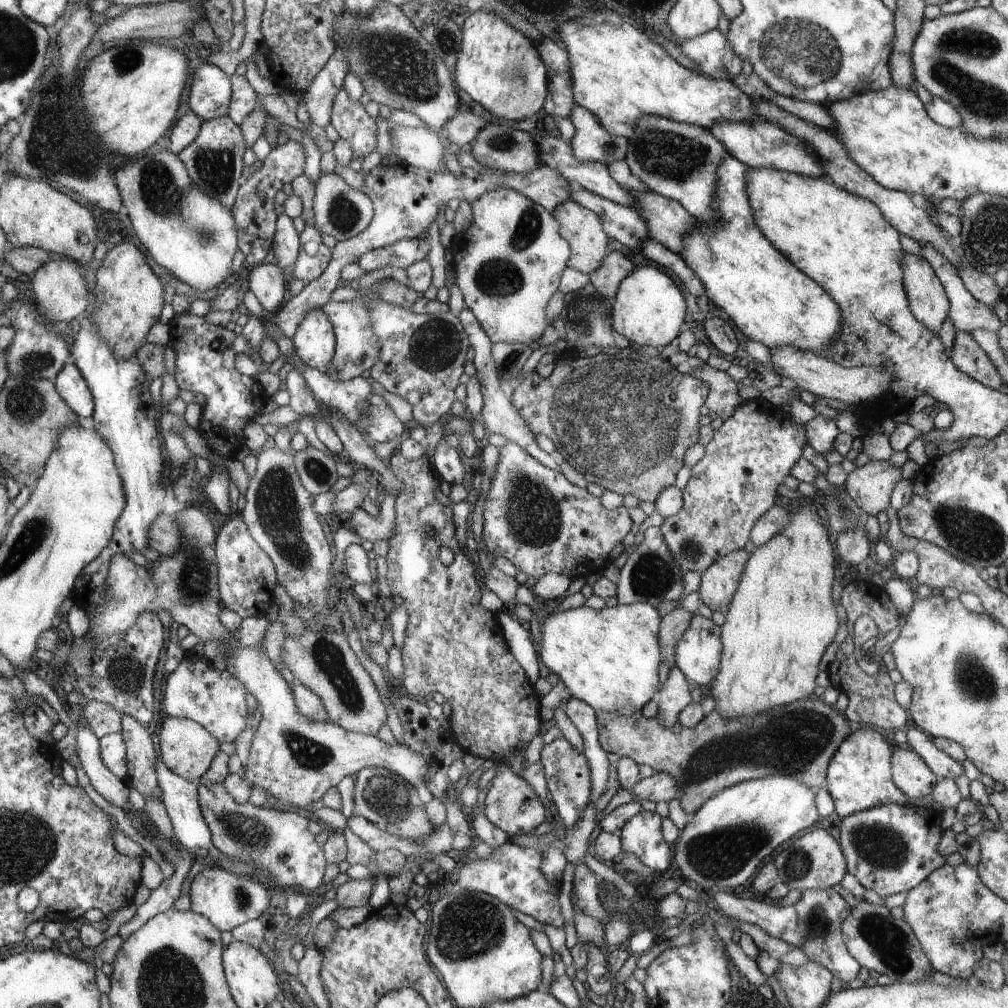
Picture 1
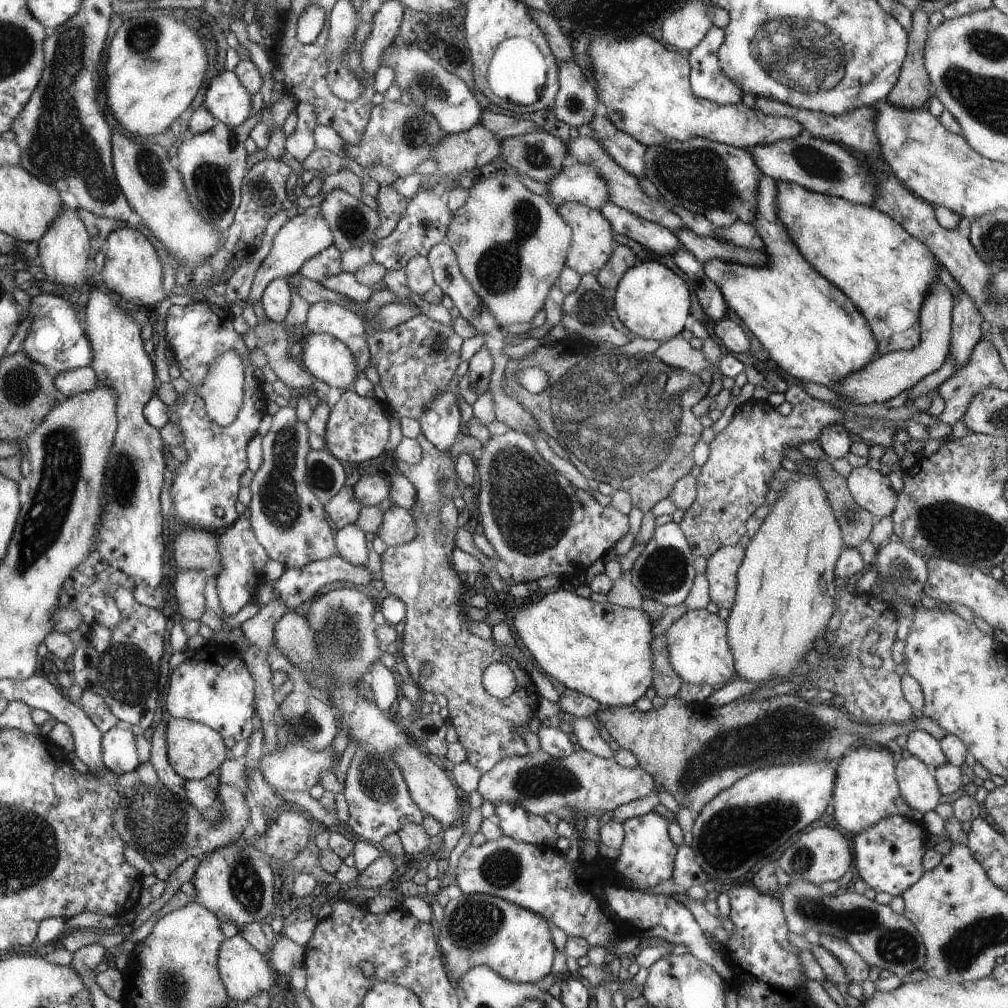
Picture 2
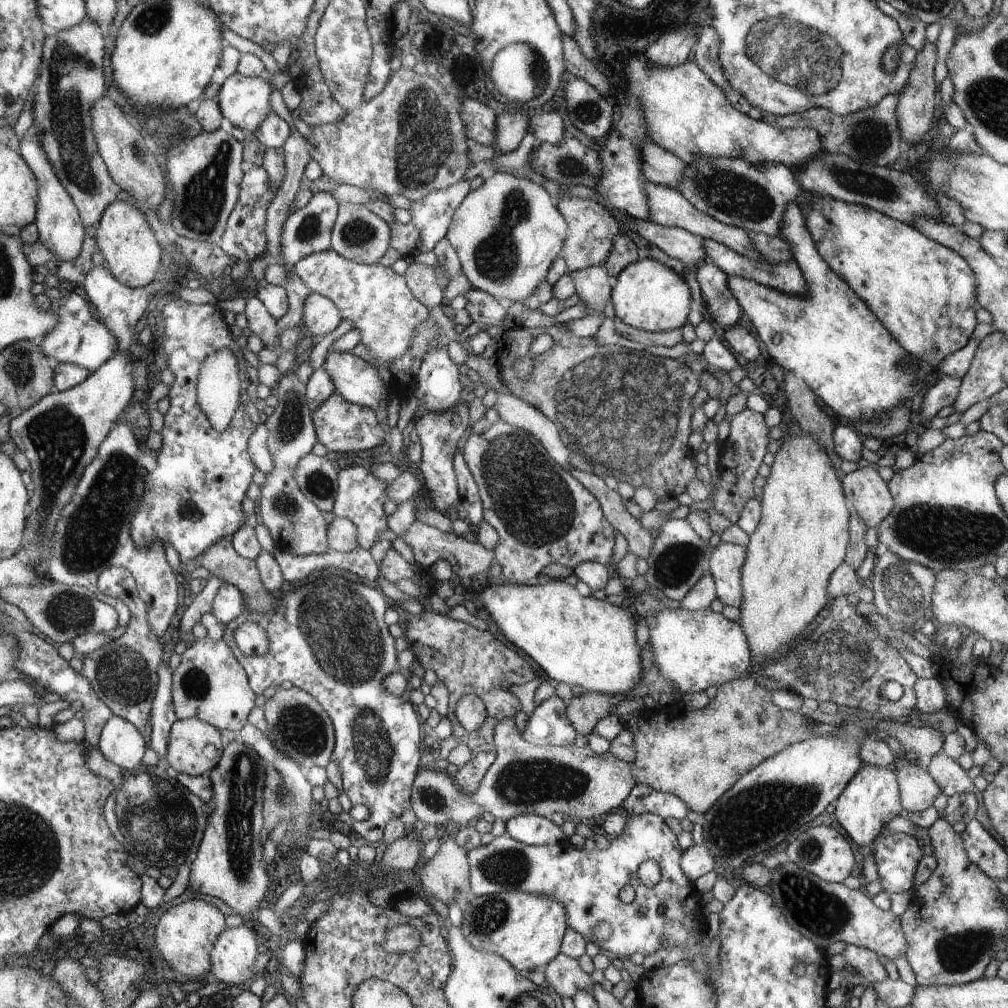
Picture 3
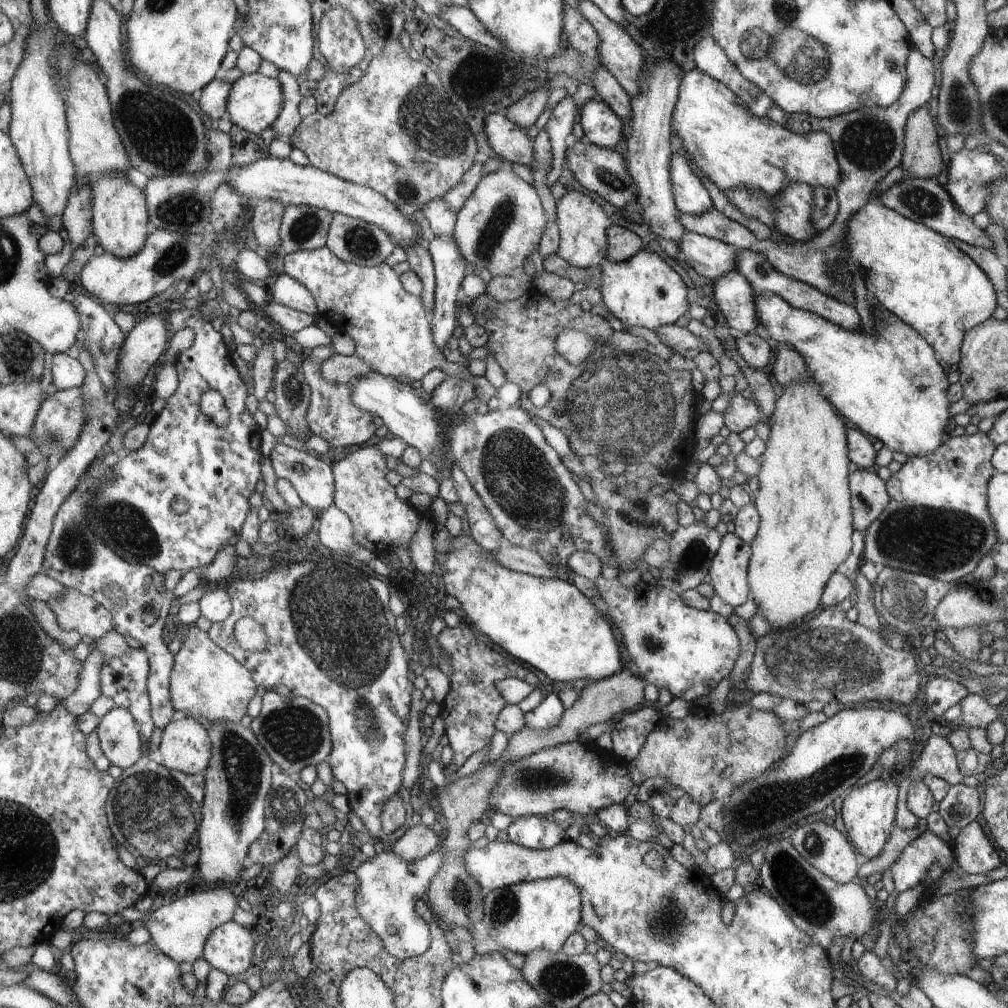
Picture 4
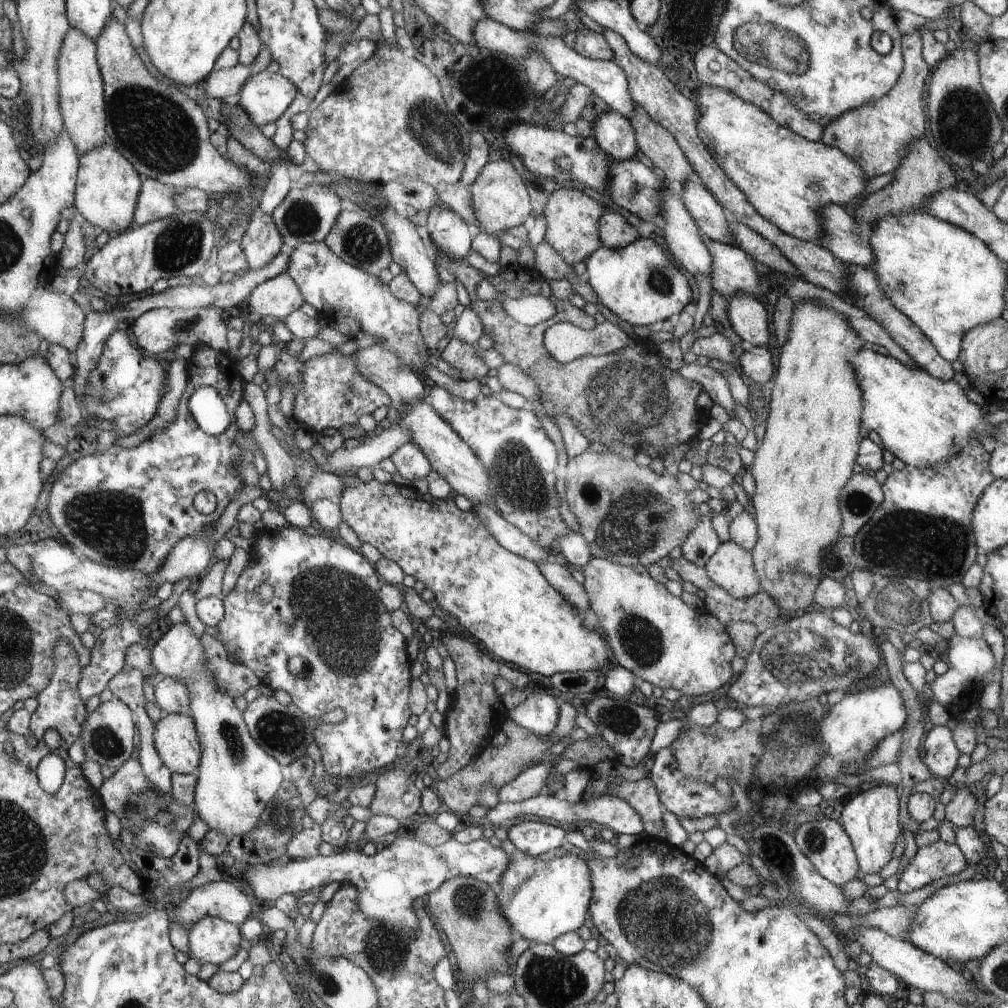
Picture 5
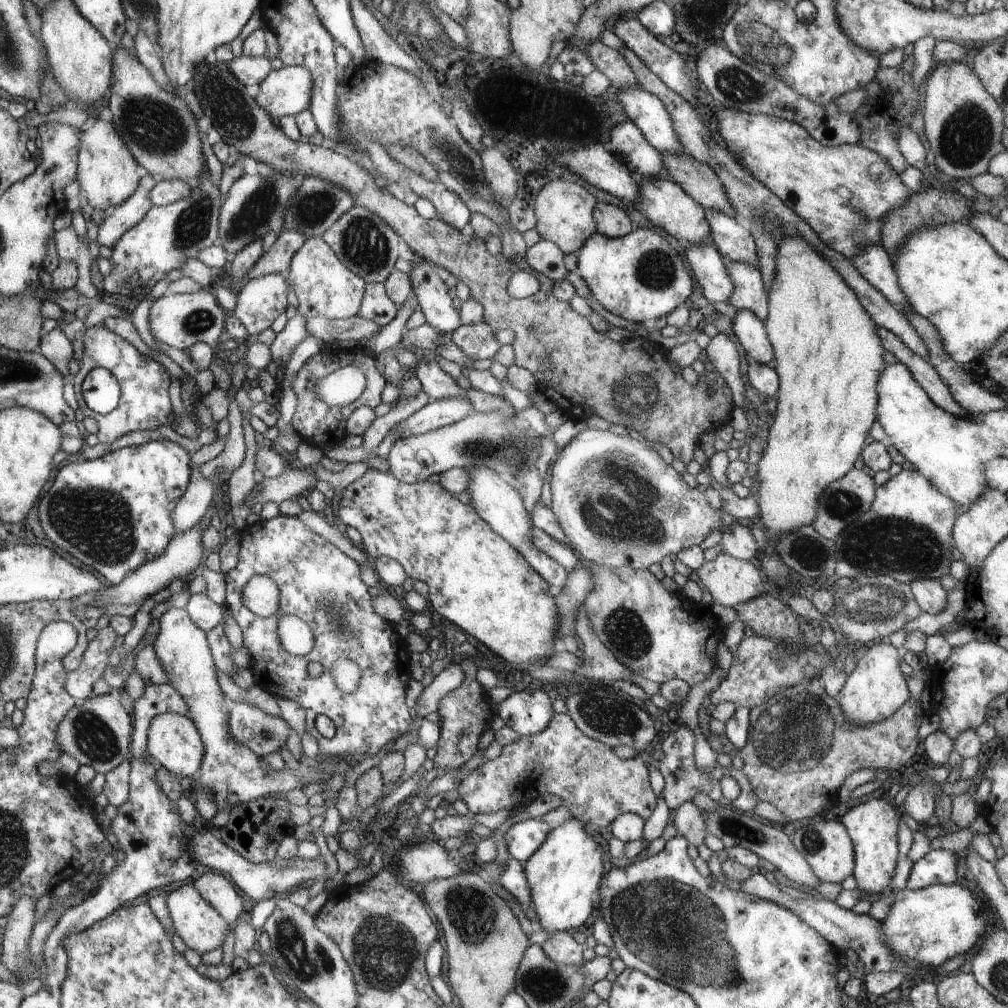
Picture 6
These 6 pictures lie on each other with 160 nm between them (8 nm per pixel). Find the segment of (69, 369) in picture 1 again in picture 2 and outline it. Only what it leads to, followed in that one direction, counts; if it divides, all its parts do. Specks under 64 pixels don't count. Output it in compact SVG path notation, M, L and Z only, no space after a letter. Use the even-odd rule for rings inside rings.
M90 365L57 373L55 381L60 396L66 399L94 390L99 384L97 374Z

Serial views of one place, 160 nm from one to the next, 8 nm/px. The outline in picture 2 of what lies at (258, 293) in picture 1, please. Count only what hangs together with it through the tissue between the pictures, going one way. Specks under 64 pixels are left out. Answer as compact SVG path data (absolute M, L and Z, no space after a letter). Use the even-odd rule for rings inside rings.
M278 277L266 285L261 296L262 310L272 322L287 320L291 305L291 290L284 277Z

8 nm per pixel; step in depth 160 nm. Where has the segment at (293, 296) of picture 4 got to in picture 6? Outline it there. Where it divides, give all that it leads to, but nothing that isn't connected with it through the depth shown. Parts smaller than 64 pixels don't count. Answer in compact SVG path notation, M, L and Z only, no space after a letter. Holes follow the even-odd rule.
M272 273L249 280L245 288L236 295L237 304L233 309L234 316L242 322L250 339L254 339L261 330L270 327L278 315L286 312L286 308L289 307L286 297L288 285L287 279Z

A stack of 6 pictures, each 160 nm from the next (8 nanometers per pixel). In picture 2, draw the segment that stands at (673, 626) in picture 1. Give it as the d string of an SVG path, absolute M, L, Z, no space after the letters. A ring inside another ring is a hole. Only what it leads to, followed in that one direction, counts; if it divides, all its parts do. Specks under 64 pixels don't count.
M657 635L652 641L655 667L655 685L653 688L658 696L669 699L679 696L683 680L670 664L667 646L667 638L664 635Z

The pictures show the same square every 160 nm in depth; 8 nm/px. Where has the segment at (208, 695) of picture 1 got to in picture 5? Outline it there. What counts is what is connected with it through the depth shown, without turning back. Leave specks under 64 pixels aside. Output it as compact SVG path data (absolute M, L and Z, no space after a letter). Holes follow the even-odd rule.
M201 634L201 640L206 648L207 670L233 700L244 696L248 688L259 686L261 680L247 666L229 661L225 646L216 637ZM161 677L153 685L157 706L168 713L190 713L191 696L188 687L178 679Z

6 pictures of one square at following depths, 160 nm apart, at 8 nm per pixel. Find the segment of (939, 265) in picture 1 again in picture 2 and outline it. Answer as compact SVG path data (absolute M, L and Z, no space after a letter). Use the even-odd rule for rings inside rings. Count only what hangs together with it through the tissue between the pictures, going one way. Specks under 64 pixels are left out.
M958 285L958 292L953 294L951 312L951 352L955 360L955 370L967 363L972 349L982 338L980 324L985 318L978 312L969 294Z

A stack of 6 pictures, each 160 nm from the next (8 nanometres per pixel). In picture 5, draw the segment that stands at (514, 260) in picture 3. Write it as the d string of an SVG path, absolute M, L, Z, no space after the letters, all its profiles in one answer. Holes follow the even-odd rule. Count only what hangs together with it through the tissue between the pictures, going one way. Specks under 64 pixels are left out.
M503 159L486 163L470 191L479 232L492 236L492 240L500 244L502 244L500 236L506 230L526 224L524 220L533 214L532 206L530 206L530 193L526 190L526 184L522 182L514 166Z

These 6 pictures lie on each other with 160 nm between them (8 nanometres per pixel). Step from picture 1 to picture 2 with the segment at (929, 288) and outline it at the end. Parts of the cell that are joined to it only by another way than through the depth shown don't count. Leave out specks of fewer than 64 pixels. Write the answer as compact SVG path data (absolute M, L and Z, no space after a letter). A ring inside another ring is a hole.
M937 281L929 286L929 293L925 296L919 312L919 343L916 348L907 351L896 351L876 358L863 369L851 372L837 387L829 389L844 398L850 398L854 403L866 404L879 402L880 404L909 391L926 375L936 372L945 362L951 350L951 312L953 309L953 294L944 281Z

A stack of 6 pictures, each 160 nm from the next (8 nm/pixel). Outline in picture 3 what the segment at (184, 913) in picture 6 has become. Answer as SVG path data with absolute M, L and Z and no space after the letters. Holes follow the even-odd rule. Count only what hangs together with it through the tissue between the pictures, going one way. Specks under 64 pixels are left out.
M246 924L221 932L211 950L211 972L219 982L242 986L254 975L258 940Z

